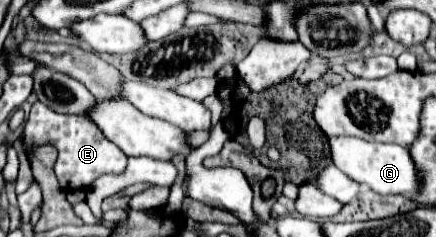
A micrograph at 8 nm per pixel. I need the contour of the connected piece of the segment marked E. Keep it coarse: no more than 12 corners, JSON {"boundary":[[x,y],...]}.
{"boundary":[[33,104],[21,138],[53,144],[63,188],[121,174],[127,156],[89,116]]}

